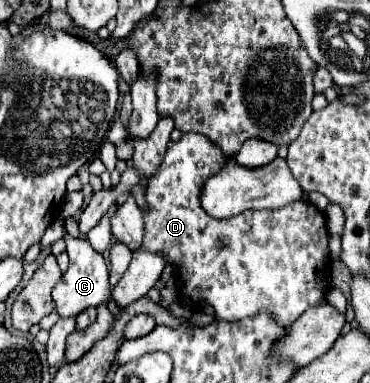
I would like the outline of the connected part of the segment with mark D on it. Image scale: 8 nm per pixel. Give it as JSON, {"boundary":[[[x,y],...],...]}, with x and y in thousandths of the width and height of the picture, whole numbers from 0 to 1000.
{"boundary":[[[497,347],[486,368],[459,373],[443,426],[422,457],[395,483],[395,520],[405,546],[389,551],[389,650],[432,650],[449,661],[454,687],[476,692],[486,708],[486,770],[530,796],[573,796],[584,828],[600,838],[649,838],[724,807],[746,838],[762,849],[789,849],[800,828],[838,807],[843,796],[881,781],[881,760],[865,755],[854,734],[854,708],[881,708],[892,697],[886,650],[886,598],[876,556],[859,551],[827,520],[795,525],[795,535],[768,535],[762,546],[708,546],[670,551],[622,572],[578,572],[551,546],[541,546],[541,493],[551,473],[605,431],[595,389],[573,379],[541,347]]]}

